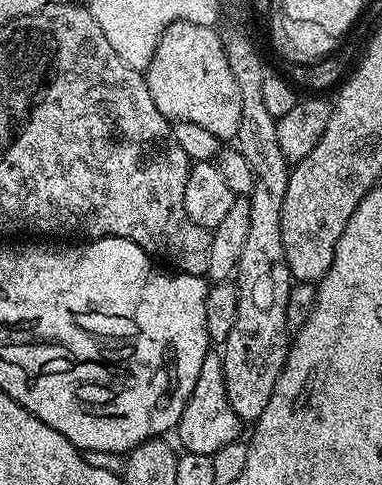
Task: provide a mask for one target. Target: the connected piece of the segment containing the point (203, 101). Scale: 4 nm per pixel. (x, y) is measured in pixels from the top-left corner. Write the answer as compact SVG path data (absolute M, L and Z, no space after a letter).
M175 22L162 32L158 44L154 48L154 56L150 60L146 77L150 96L154 96L154 104L163 112L164 117L176 122L198 124L198 128L206 128L221 140L235 139L238 132L238 120L242 120L242 96L238 96L238 84L234 80L234 72L230 72L230 64L226 64L223 37L206 24L193 22Z

